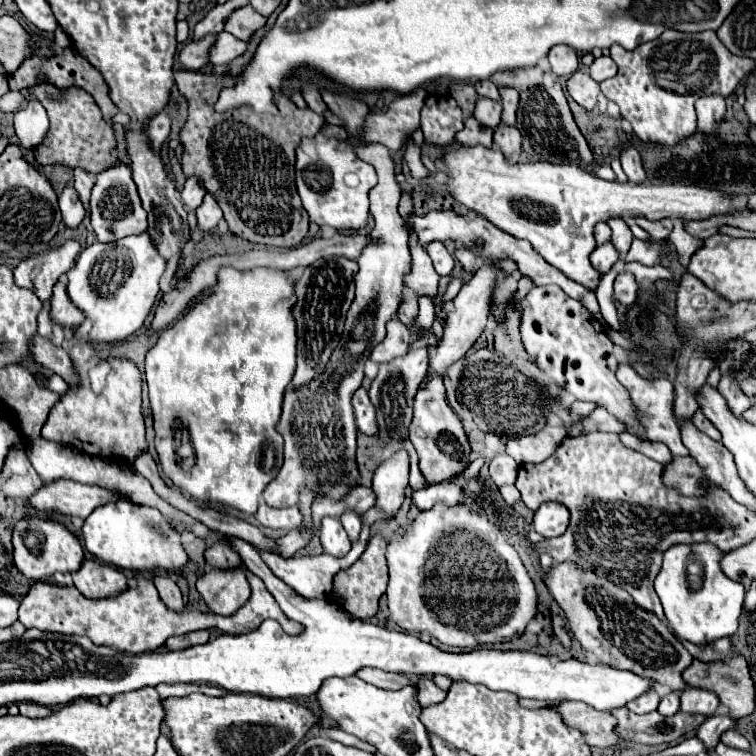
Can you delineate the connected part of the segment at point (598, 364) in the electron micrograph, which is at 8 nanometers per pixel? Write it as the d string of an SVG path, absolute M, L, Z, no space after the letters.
M557 285L533 287L523 299L523 321L521 337L527 353L537 361L557 385L561 398L567 407L574 401L595 401L599 407L605 407L617 419L627 423L633 431L641 431L637 425L637 411L629 399L629 393L615 377L619 365L613 343L601 329L599 321L589 315L589 311Z

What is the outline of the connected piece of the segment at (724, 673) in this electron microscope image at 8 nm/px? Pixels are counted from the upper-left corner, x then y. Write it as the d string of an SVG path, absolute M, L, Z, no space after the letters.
M731 655L729 659L711 661L711 663L701 663L699 659L693 659L693 663L683 671L683 679L691 687L715 691L719 701L729 709L729 715L733 715L737 719L747 717L755 711L755 687L753 687L753 679L749 675L749 665L743 659L743 655Z

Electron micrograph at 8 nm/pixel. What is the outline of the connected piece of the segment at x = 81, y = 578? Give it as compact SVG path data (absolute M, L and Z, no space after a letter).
M85 559L81 569L71 575L75 587L89 599L101 599L127 587L127 577L121 569L109 567L97 559Z

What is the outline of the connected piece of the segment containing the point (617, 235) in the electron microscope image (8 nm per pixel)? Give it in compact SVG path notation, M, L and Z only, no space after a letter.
M617 217L609 219L607 223L609 223L611 231L613 231L611 243L613 243L613 245L619 249L621 257L625 257L625 255L627 255L627 251L629 251L631 241L633 241L633 233L631 233L631 229L627 227L627 223L625 223L623 219L617 219Z

